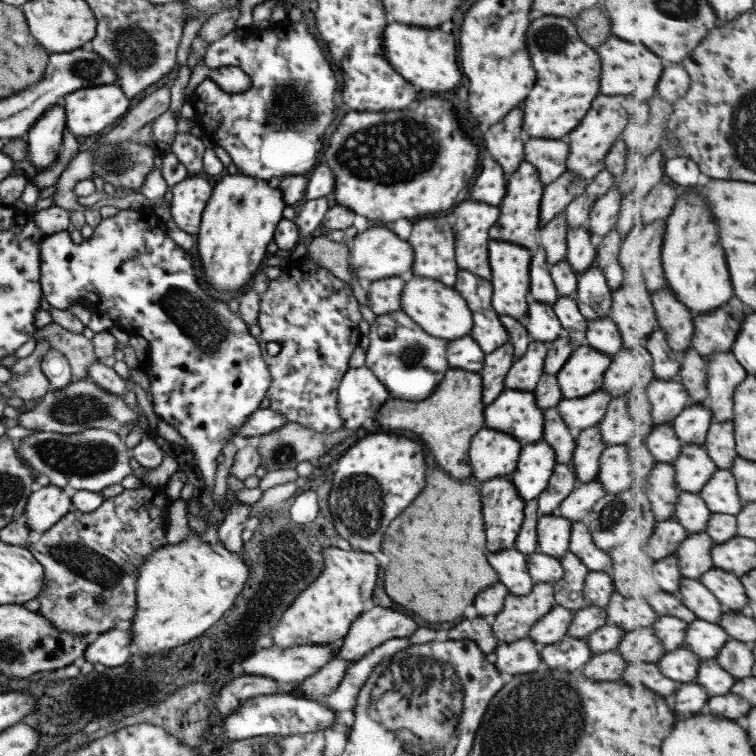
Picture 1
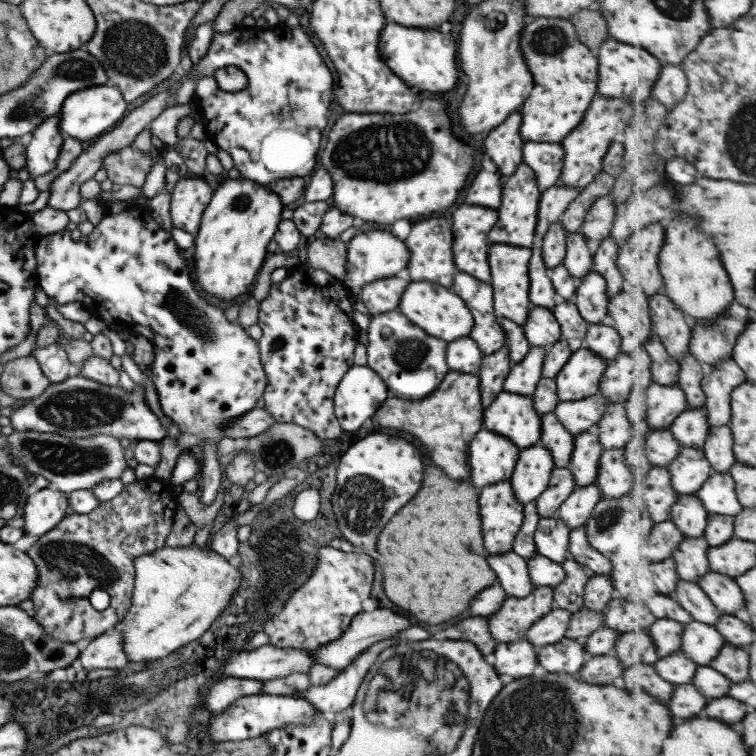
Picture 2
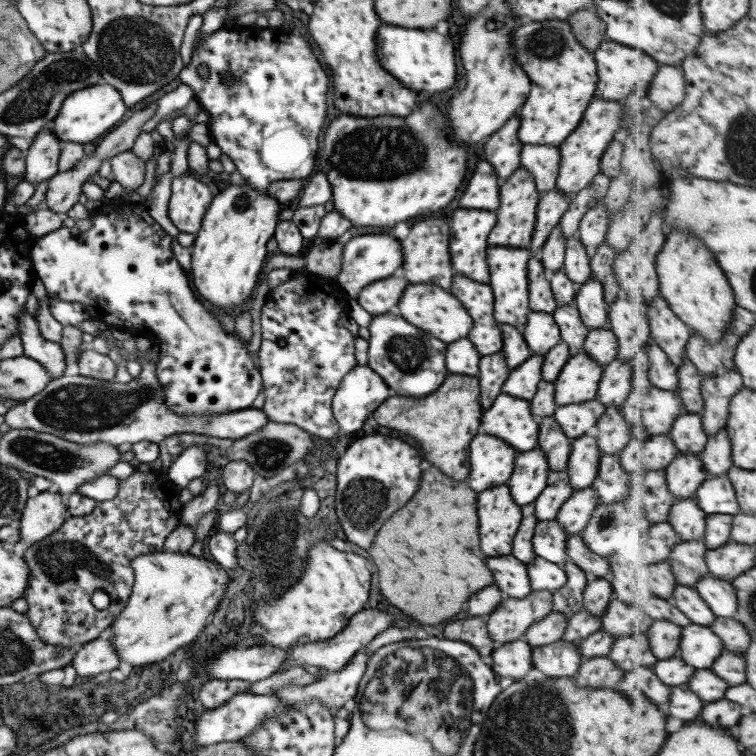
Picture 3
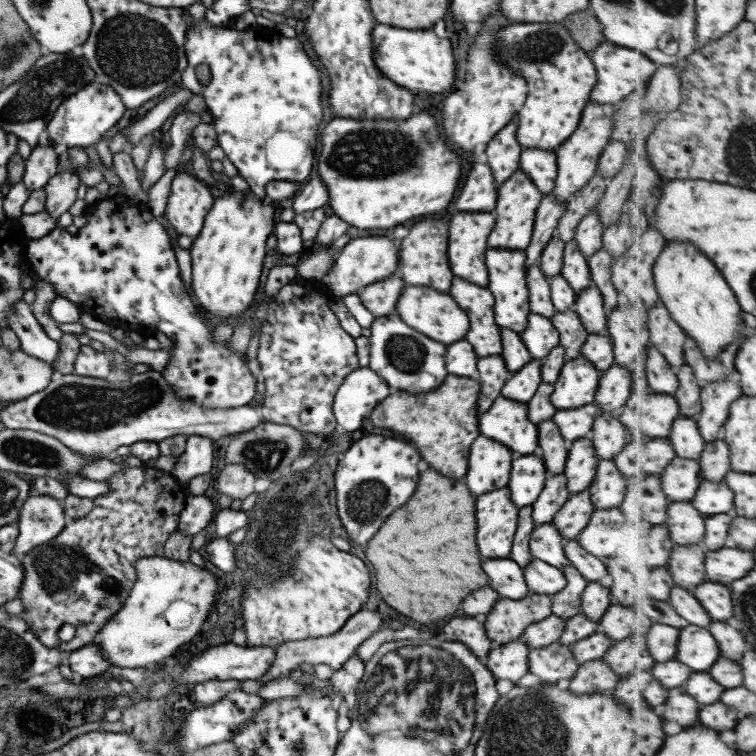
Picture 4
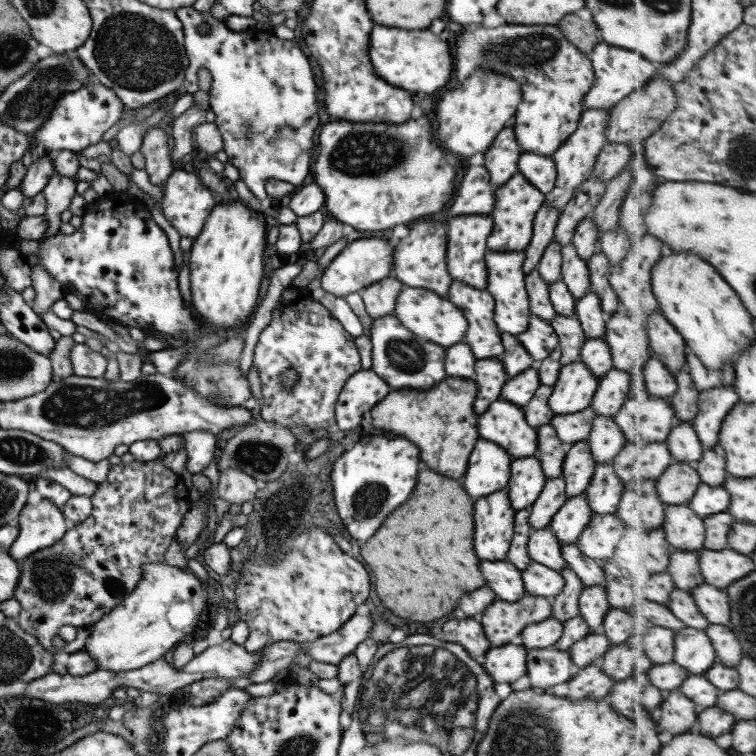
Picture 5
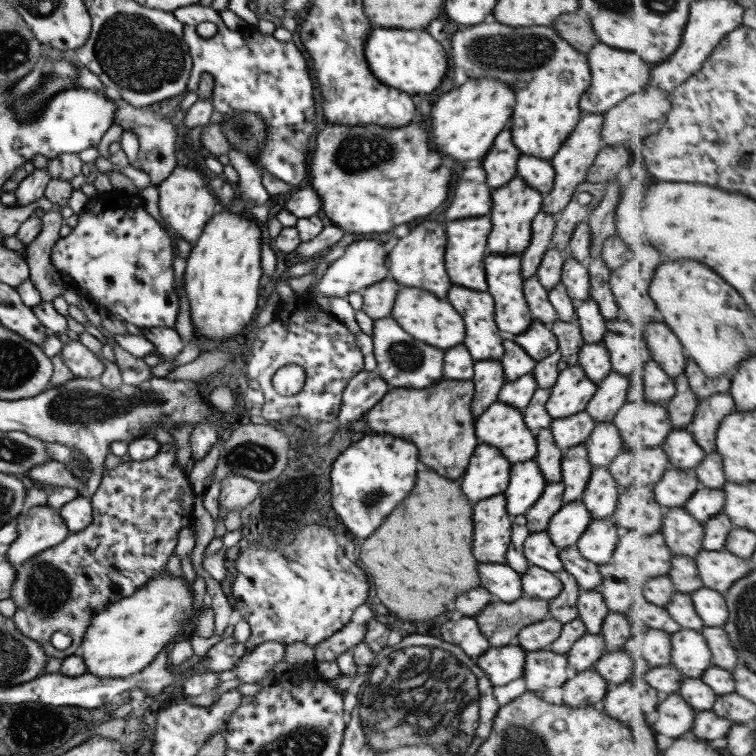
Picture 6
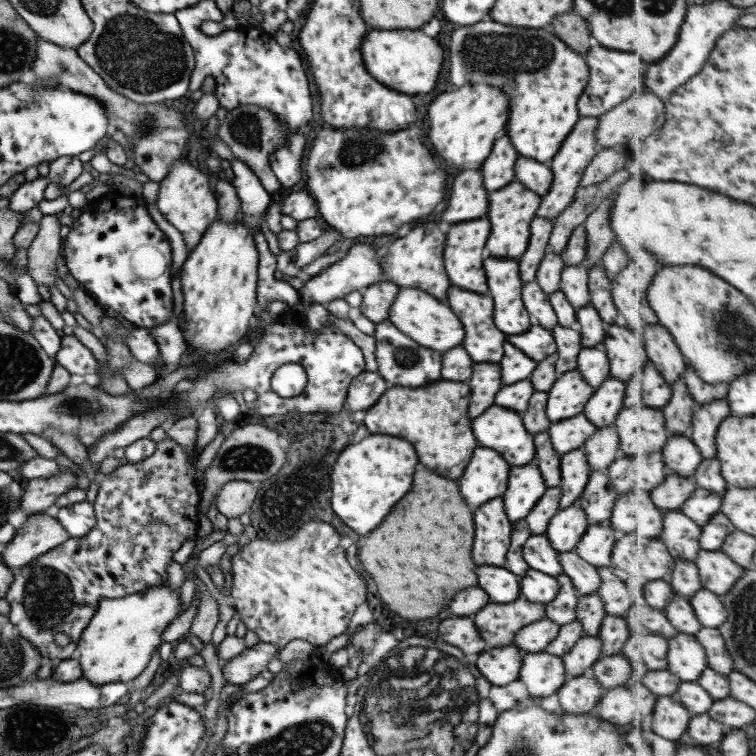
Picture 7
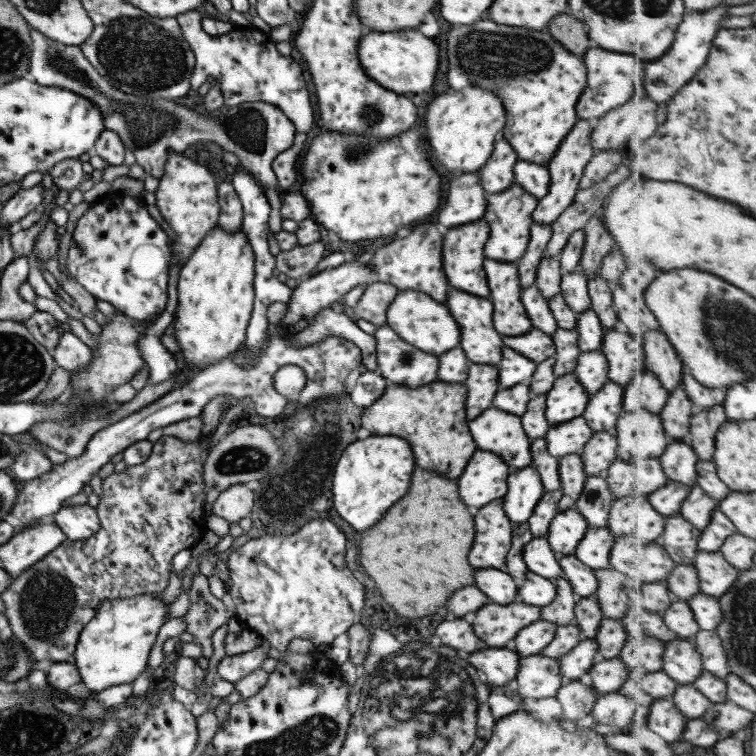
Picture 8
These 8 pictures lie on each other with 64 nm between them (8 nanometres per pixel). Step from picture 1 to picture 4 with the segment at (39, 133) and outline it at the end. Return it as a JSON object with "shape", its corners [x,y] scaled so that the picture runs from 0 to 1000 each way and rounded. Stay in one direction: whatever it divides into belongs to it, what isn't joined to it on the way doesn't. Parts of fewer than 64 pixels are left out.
{"shape":[[[65,187],[41,196],[40,204],[32,213],[32,229],[28,237],[36,251],[41,254],[57,249],[67,233],[81,226],[75,202],[77,197]]]}

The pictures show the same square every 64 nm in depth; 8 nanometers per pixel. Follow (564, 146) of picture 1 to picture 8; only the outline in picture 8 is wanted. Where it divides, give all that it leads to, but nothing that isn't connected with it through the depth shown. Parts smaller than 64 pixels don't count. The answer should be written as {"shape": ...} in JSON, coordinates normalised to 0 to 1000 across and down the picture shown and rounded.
{"shape":[[[684,212],[684,217],[679,220],[679,230],[680,241],[708,262],[713,263],[724,254],[728,230],[722,218]]]}

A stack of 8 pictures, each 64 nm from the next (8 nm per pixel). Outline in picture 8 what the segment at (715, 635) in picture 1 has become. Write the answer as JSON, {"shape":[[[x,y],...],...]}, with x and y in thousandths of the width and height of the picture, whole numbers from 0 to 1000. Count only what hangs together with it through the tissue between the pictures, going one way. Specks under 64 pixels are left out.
{"shape":[[[896,844],[881,851],[877,888],[899,906],[919,903],[931,885],[929,865],[918,847]]]}

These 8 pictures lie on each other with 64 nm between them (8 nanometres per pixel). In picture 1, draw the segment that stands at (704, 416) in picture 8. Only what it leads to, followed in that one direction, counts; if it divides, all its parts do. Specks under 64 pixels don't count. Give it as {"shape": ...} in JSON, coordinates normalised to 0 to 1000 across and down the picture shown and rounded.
{"shape":[[[947,466],[938,474],[935,511],[940,520],[940,533],[946,560],[955,560],[971,553],[971,528],[978,512],[991,493],[972,467]]]}

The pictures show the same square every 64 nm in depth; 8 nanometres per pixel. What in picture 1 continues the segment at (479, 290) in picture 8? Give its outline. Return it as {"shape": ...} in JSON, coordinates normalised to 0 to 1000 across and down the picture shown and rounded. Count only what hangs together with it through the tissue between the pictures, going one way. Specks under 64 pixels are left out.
{"shape":[[[612,267],[599,278],[599,315],[604,354],[626,360],[628,365],[649,370],[644,347],[644,304],[657,291],[657,275],[647,270]]]}

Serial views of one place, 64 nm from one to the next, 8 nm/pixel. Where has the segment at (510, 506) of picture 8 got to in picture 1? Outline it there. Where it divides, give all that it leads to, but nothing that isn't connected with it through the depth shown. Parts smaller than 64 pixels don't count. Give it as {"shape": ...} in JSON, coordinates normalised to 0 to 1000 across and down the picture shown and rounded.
{"shape":[[[718,582],[688,591],[684,615],[673,635],[689,661],[709,661],[720,651],[734,614],[733,595]]]}

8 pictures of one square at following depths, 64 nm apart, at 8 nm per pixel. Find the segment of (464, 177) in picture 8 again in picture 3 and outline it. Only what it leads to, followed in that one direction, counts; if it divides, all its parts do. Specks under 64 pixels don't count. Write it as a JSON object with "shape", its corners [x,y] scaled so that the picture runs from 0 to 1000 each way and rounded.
{"shape":[[[634,214],[626,233],[620,235],[604,272],[607,275],[634,275],[655,278],[660,270],[660,238],[647,214]]]}

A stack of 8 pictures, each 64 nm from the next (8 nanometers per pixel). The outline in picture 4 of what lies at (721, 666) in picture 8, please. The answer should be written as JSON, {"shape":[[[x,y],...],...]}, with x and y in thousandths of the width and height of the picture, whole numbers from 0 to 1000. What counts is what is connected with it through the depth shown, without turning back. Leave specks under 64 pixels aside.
{"shape":[[[943,821],[938,833],[951,848],[955,868],[979,876],[991,857],[985,840],[970,821]]]}

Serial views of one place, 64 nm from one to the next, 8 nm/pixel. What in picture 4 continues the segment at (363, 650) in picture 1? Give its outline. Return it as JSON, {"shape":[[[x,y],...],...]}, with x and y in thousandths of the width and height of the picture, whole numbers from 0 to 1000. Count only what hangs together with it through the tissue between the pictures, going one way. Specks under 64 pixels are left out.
{"shape":[[[480,807],[462,815],[456,825],[435,841],[419,843],[415,845],[401,845],[382,848],[364,854],[364,870],[356,880],[352,892],[340,897],[343,901],[357,901],[369,894],[380,893],[388,884],[393,884],[399,876],[406,878],[433,878],[438,886],[448,886],[448,882],[464,868],[471,865],[472,854],[485,847],[491,839],[503,833],[504,815],[491,807]]]}

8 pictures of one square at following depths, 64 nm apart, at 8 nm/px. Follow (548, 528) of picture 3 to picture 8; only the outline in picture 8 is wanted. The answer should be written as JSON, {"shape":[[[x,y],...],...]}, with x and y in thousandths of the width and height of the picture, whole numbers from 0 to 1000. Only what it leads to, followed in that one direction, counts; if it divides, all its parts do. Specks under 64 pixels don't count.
{"shape":[[[704,710],[692,721],[689,735],[698,754],[718,765],[733,767],[743,762],[738,735],[729,728],[721,710]]]}

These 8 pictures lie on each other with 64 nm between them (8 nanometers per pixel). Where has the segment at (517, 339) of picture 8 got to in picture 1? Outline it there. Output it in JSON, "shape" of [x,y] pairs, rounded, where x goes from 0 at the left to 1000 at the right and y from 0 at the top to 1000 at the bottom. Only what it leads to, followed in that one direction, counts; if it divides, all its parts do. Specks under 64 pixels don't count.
{"shape":[[[700,396],[696,418],[697,430],[693,433],[702,451],[726,455],[735,447],[747,444],[747,437],[730,411],[730,403]]]}

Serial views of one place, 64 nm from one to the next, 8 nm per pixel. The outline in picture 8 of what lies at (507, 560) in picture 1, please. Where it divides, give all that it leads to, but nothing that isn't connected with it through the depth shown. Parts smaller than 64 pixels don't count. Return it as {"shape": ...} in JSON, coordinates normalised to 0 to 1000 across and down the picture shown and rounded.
{"shape":[[[652,751],[631,754],[628,775],[655,799],[673,799],[681,791],[685,779],[675,759],[652,754]]]}

